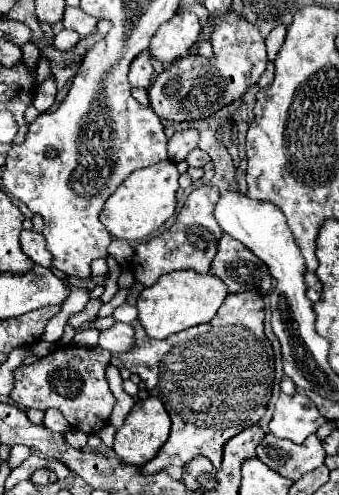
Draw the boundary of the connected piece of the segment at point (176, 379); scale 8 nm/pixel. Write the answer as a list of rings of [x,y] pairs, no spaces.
[[[249,290],[229,294],[211,322],[165,340],[147,336],[139,320],[131,322],[135,344],[127,352],[111,354],[109,364],[137,374],[149,394],[163,402],[173,422],[167,442],[155,460],[143,466],[143,472],[153,474],[167,466],[185,466],[195,456],[207,456],[219,468],[223,444],[261,420],[275,378],[273,350],[263,334],[263,316],[263,298]]]

